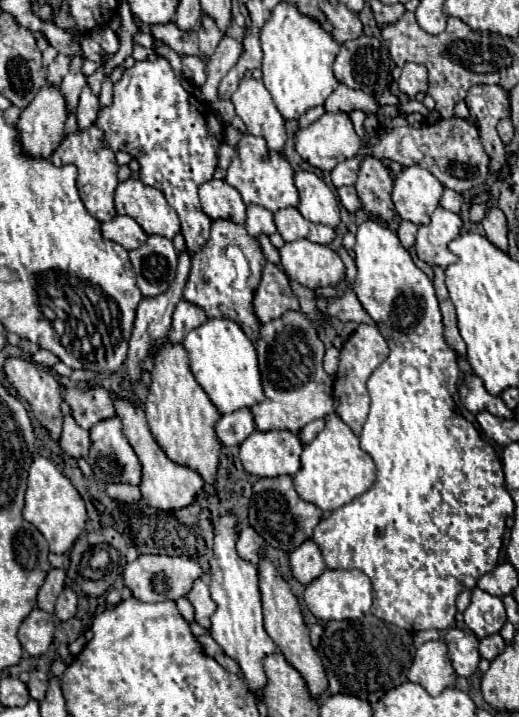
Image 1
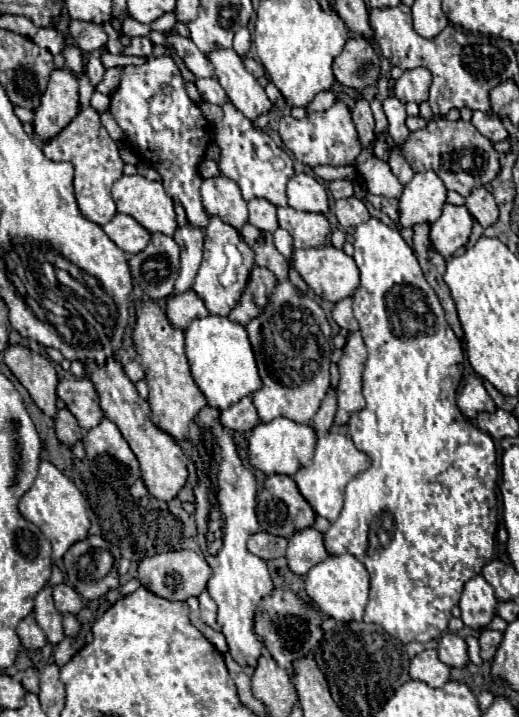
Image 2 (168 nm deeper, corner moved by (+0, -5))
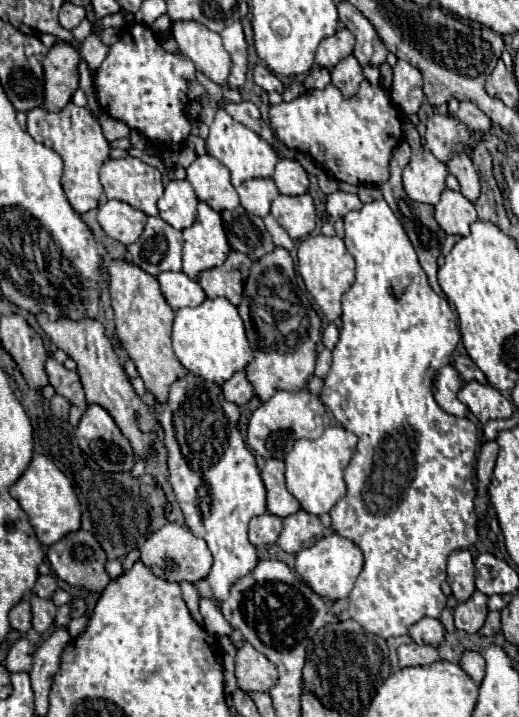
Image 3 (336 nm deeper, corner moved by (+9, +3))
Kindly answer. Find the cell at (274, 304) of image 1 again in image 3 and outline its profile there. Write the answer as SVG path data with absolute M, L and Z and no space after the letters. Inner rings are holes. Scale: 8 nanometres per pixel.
M231 250L227 260L221 266L201 272L197 278L207 298L225 296L227 300L231 300L231 304L237 306L241 300L243 284L247 280L247 272L251 270L251 264L253 262L249 260L249 256L243 256L241 252Z

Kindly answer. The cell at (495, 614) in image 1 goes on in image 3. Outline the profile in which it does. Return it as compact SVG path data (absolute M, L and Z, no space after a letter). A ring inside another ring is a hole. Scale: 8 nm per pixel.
M455 550L447 558L447 582L457 602L467 600L475 590L473 556L469 550Z

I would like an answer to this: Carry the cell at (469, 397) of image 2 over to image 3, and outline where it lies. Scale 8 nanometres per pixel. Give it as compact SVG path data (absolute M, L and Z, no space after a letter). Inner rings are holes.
M451 364L437 370L435 380L433 380L433 396L435 396L435 402L447 414L465 416L469 412L469 408L463 402L457 400L457 392L459 392L461 386L463 386L463 380Z

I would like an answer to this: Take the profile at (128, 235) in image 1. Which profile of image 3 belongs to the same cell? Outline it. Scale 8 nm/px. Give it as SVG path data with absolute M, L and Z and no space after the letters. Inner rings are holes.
M107 200L99 206L97 220L107 236L129 246L139 240L147 222L147 214L121 200Z

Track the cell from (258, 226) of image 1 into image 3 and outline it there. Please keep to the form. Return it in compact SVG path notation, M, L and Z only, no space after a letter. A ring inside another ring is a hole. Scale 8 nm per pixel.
M271 178L247 180L237 188L237 192L241 198L241 206L261 218L269 214L271 202L275 200L275 196L279 196L279 190Z

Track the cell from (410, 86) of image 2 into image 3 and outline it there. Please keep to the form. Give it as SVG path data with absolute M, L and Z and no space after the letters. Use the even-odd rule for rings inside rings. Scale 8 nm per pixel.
M399 60L393 66L393 88L391 98L399 110L401 116L413 116L417 114L419 106L423 104L423 78L421 72L407 64L405 60Z

